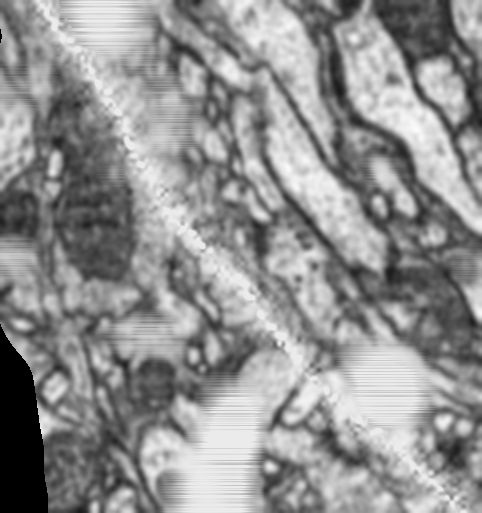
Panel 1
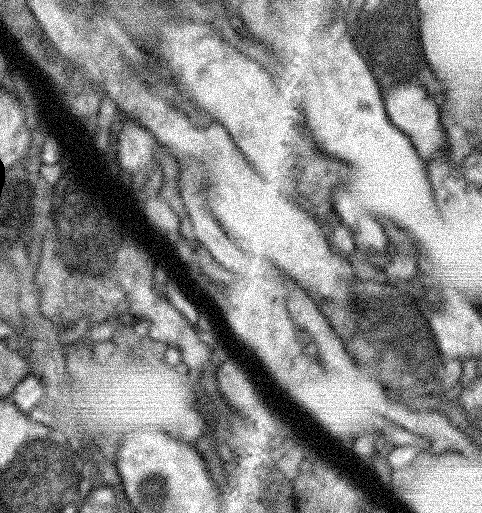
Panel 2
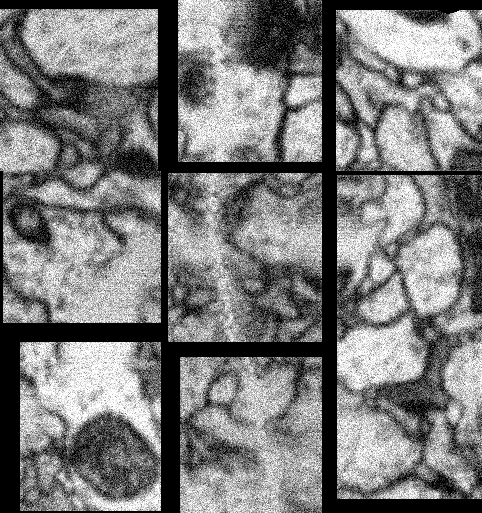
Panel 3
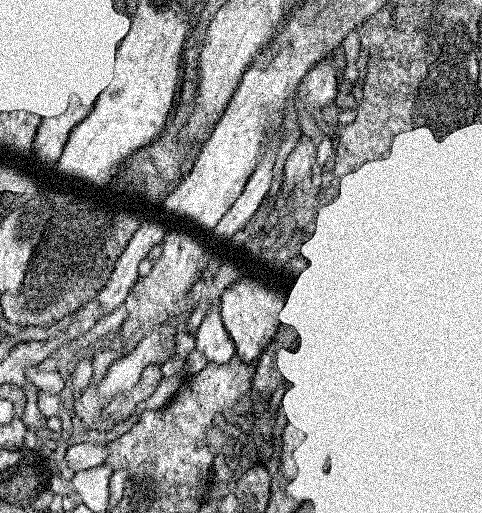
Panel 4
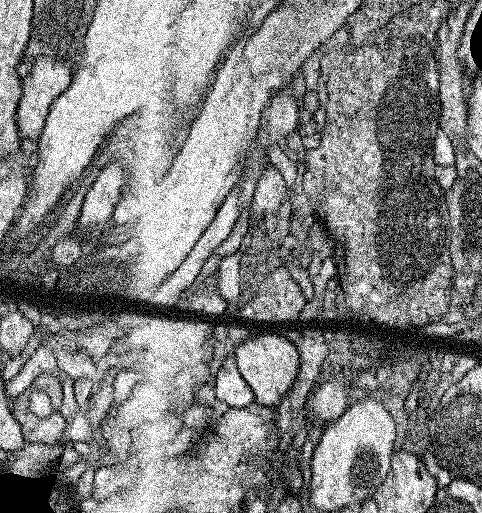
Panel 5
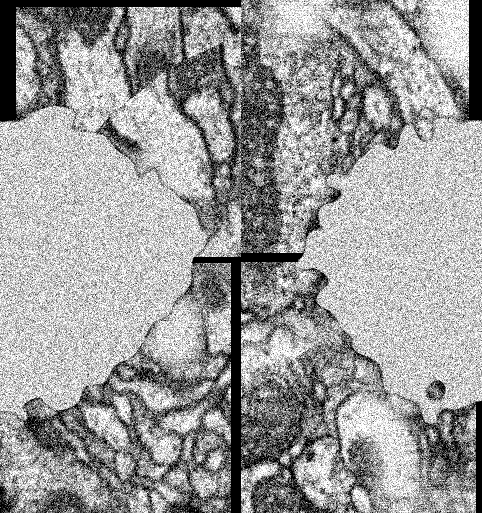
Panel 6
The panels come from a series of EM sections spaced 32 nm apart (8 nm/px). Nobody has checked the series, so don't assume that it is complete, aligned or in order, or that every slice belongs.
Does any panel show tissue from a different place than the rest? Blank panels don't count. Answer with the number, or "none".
3

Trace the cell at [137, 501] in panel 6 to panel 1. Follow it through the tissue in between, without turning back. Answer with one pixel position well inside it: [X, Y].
[418, 502]

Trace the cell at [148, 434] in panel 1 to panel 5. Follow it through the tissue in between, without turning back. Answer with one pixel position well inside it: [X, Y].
[352, 458]

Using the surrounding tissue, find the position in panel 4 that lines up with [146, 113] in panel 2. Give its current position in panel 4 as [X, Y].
[314, 47]

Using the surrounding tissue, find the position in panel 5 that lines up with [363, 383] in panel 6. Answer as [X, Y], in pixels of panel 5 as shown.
[368, 393]

